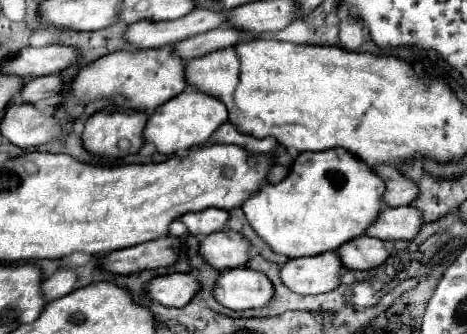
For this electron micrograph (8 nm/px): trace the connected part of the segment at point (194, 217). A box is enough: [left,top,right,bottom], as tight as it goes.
[179,208,229,236]

